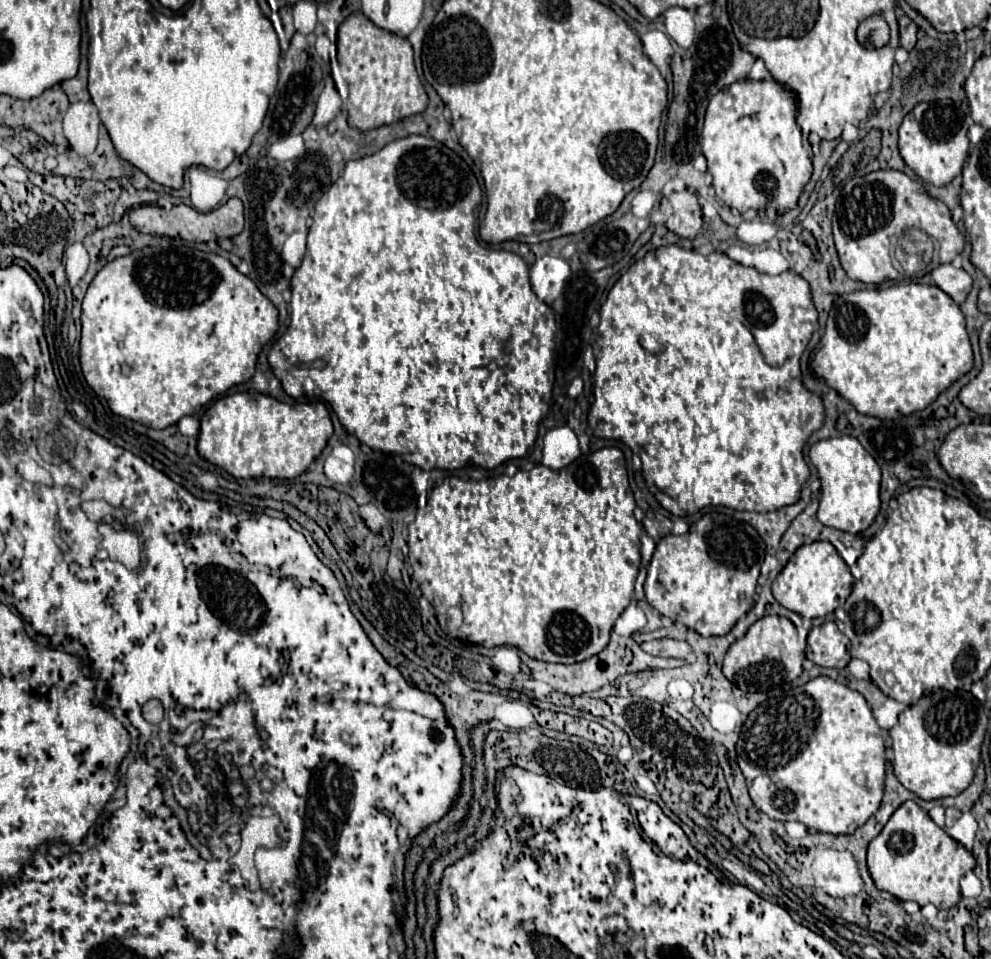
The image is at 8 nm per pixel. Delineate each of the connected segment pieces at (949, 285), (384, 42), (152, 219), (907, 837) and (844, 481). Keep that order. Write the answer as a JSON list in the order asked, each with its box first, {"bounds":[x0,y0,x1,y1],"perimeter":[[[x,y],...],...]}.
[{"bounds":[932,263,972,303],"perimeter":[[[950,263],[936,267],[932,273],[934,283],[948,293],[956,303],[962,303],[972,287],[972,277],[964,269],[954,269]]]},{"bounds":[338,13,428,131],"perimeter":[[[362,13],[350,15],[338,27],[338,63],[348,83],[348,93],[339,93],[346,104],[348,125],[360,131],[390,125],[418,115],[428,105],[428,95],[416,75],[412,45],[408,39],[378,29]]]},{"bounds":[130,197,244,243],"perimeter":[[[232,197],[210,213],[198,213],[192,207],[190,209],[174,207],[172,211],[166,213],[162,207],[156,207],[156,205],[140,205],[140,207],[134,207],[130,211],[130,223],[140,233],[150,233],[150,235],[156,235],[156,233],[162,235],[164,233],[164,235],[170,235],[170,237],[182,237],[186,241],[202,243],[202,241],[210,241],[210,239],[238,235],[244,227],[244,215],[242,215],[242,201],[238,197]]]},{"bounds":[868,801,974,909],"perimeter":[[[914,801],[900,805],[880,835],[868,845],[868,869],[880,891],[900,901],[914,901],[918,905],[934,903],[938,909],[952,909],[962,899],[960,877],[972,871],[974,865],[972,853],[958,845]]]},{"bounds":[810,435,880,533],"perimeter":[[[844,435],[812,445],[810,461],[818,469],[822,481],[818,509],[820,523],[848,533],[860,533],[868,529],[880,509],[880,469],[870,453],[866,453],[866,449],[854,437]]]}]

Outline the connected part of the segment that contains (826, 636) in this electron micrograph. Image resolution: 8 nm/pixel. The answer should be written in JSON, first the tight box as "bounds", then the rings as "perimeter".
{"bounds":[806,621,848,669],"perimeter":[[[826,621],[808,633],[806,659],[820,667],[844,669],[848,665],[848,639],[838,631],[834,621]]]}

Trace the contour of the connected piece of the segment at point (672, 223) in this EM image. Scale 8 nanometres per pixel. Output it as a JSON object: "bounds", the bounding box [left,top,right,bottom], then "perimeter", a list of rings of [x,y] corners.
{"bounds":[660,189,702,239],"perimeter":[[[688,189],[662,197],[660,209],[664,211],[666,227],[678,237],[694,239],[702,225],[702,209],[698,205],[698,197]]]}

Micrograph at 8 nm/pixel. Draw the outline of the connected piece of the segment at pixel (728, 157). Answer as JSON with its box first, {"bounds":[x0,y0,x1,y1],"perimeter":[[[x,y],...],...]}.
{"bounds":[700,79,812,213],"perimeter":[[[746,79],[718,91],[706,109],[700,143],[718,199],[740,213],[748,209],[774,209],[778,213],[794,209],[812,175],[811,149],[806,149],[802,142],[802,133],[796,123],[796,103],[792,93],[776,81]]]}

